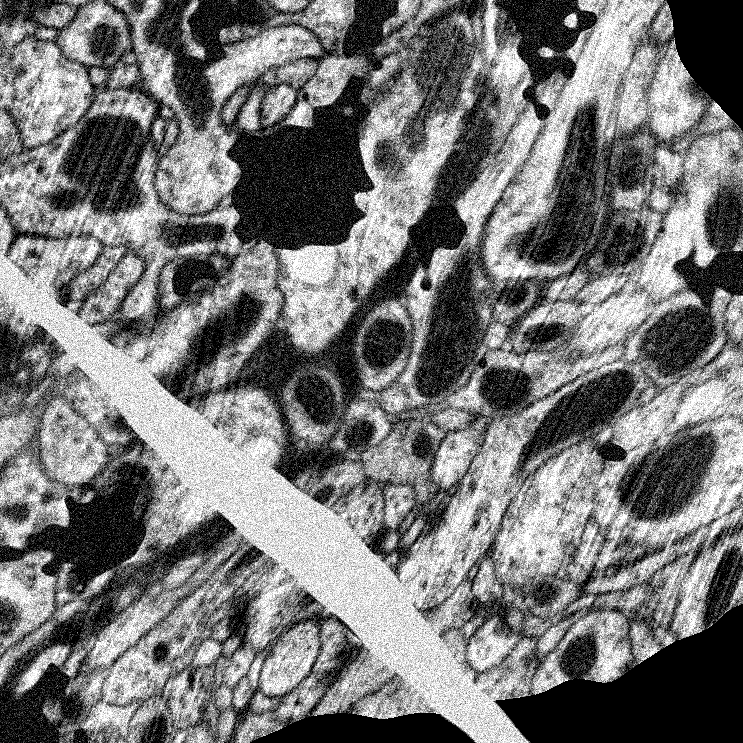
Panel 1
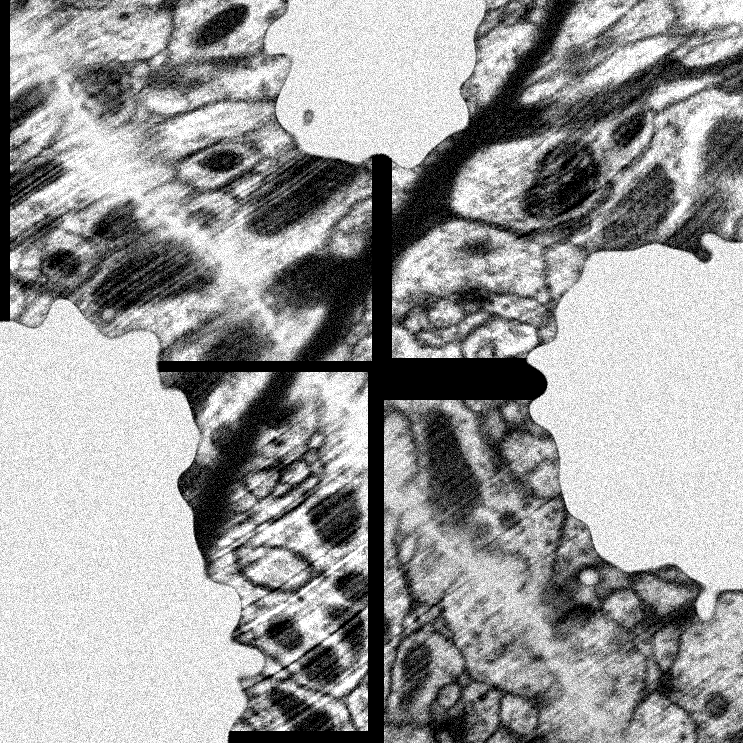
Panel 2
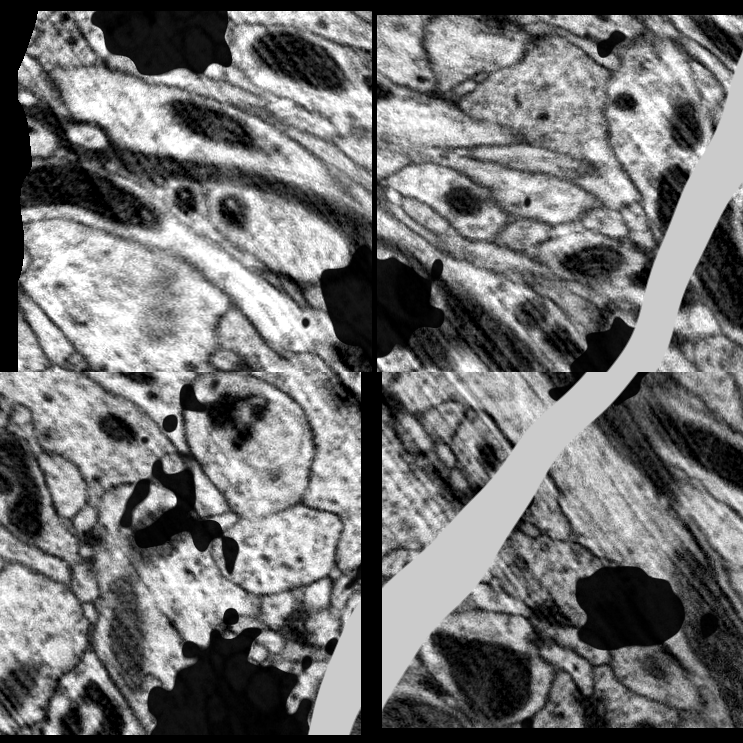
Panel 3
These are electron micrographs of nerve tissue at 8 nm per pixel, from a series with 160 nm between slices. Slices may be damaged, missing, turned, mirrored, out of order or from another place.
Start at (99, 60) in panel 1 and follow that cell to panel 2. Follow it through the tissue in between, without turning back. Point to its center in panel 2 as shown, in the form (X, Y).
(425, 663)

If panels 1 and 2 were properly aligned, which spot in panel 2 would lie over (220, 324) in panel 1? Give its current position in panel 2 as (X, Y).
(444, 266)

